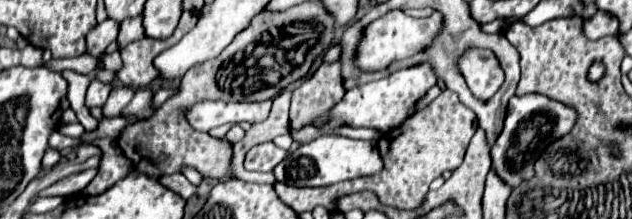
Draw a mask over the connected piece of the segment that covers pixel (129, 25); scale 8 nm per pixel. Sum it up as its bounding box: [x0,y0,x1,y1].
[117,16,143,50]

